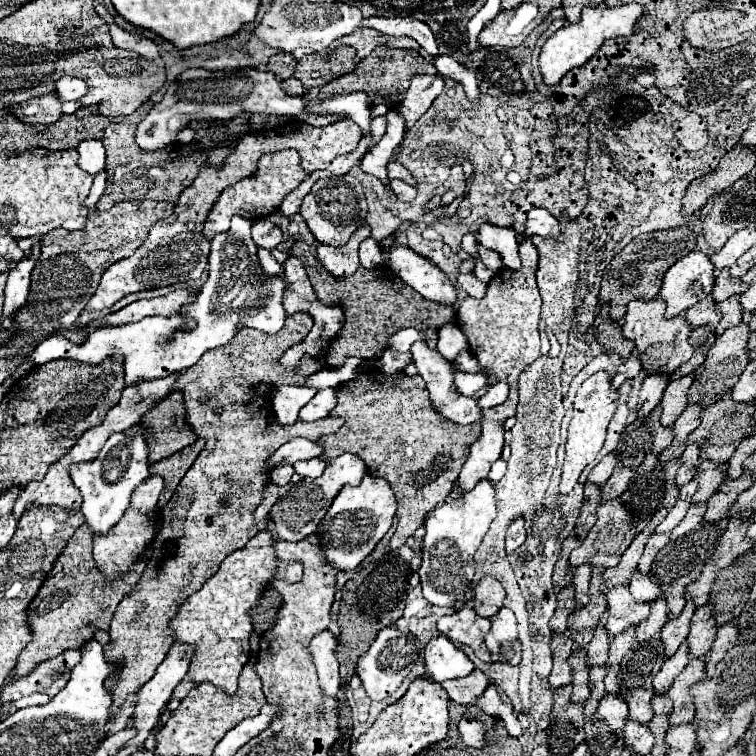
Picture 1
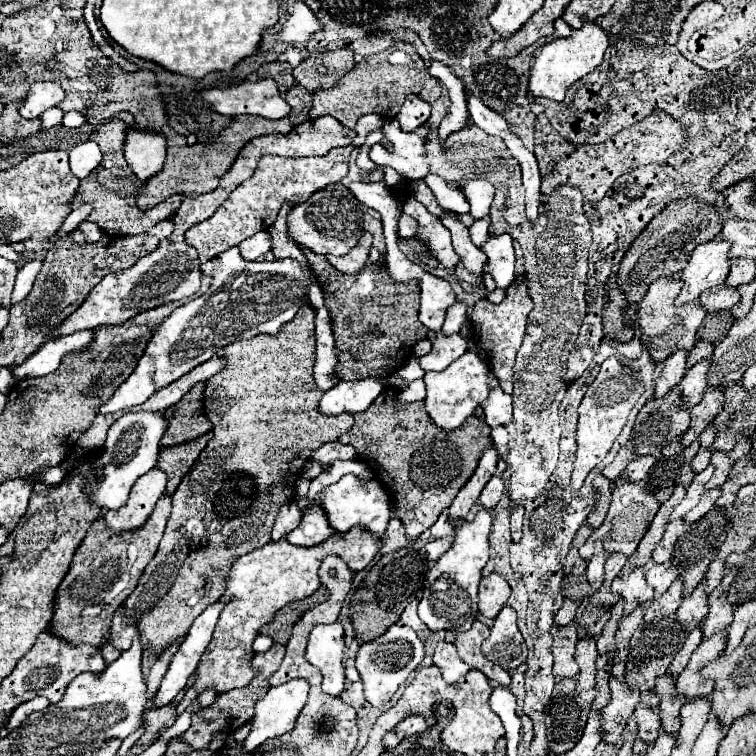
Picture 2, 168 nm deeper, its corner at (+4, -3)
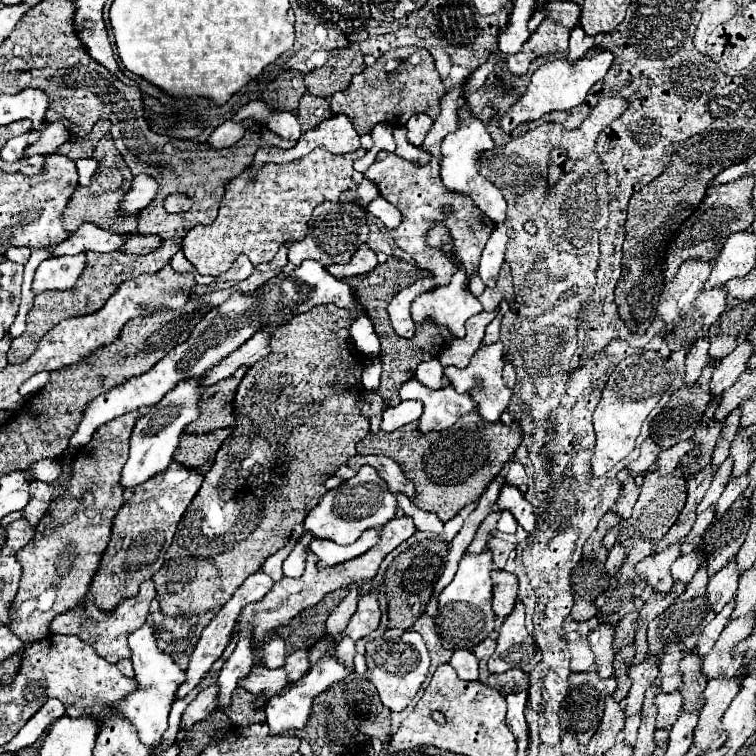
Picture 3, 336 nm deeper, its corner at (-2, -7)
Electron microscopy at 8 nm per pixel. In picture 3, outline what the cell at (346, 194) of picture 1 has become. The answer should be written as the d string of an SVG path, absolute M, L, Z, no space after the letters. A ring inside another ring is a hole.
M328 201L322 203L314 209L312 219L310 219L310 231L306 239L302 241L292 241L288 247L288 259L298 267L300 261L304 259L314 259L322 263L324 267L334 265L334 263L348 263L350 257L356 253L360 245L366 243L368 239L368 221L366 221L366 211L352 201L342 203L342 201Z

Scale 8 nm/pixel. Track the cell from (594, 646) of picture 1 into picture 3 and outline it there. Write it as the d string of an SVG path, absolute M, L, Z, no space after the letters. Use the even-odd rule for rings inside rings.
M634 609L630 615L618 621L616 631L614 631L614 649L622 649L626 645L632 645L634 641L634 625L636 625L638 609Z

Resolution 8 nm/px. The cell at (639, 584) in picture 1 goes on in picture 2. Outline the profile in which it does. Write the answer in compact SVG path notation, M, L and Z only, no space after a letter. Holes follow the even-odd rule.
M662 563L662 565L654 565L652 569L646 571L648 583L656 589L656 597L662 595L664 591L668 591L668 587L672 585L672 581L680 575L680 569L672 563Z

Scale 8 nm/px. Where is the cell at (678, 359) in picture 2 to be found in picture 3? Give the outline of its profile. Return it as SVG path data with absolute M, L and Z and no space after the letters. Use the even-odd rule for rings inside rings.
M708 337L698 339L690 351L686 353L686 371L684 371L684 385L694 385L694 381L700 377L700 371L704 369L704 365L710 363L710 355L708 355Z

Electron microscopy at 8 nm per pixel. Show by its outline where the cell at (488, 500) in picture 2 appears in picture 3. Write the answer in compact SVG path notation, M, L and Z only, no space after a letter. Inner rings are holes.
M500 509L500 519L498 519L496 529L502 531L502 533L514 533L514 531L516 531L514 515L512 515L508 509Z

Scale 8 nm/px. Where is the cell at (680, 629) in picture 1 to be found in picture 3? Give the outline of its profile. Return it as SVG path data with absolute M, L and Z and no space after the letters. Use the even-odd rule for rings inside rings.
M730 561L722 571L710 577L706 587L706 601L714 613L722 611L724 605L734 597L734 591L738 587L738 573L736 573L736 561Z

